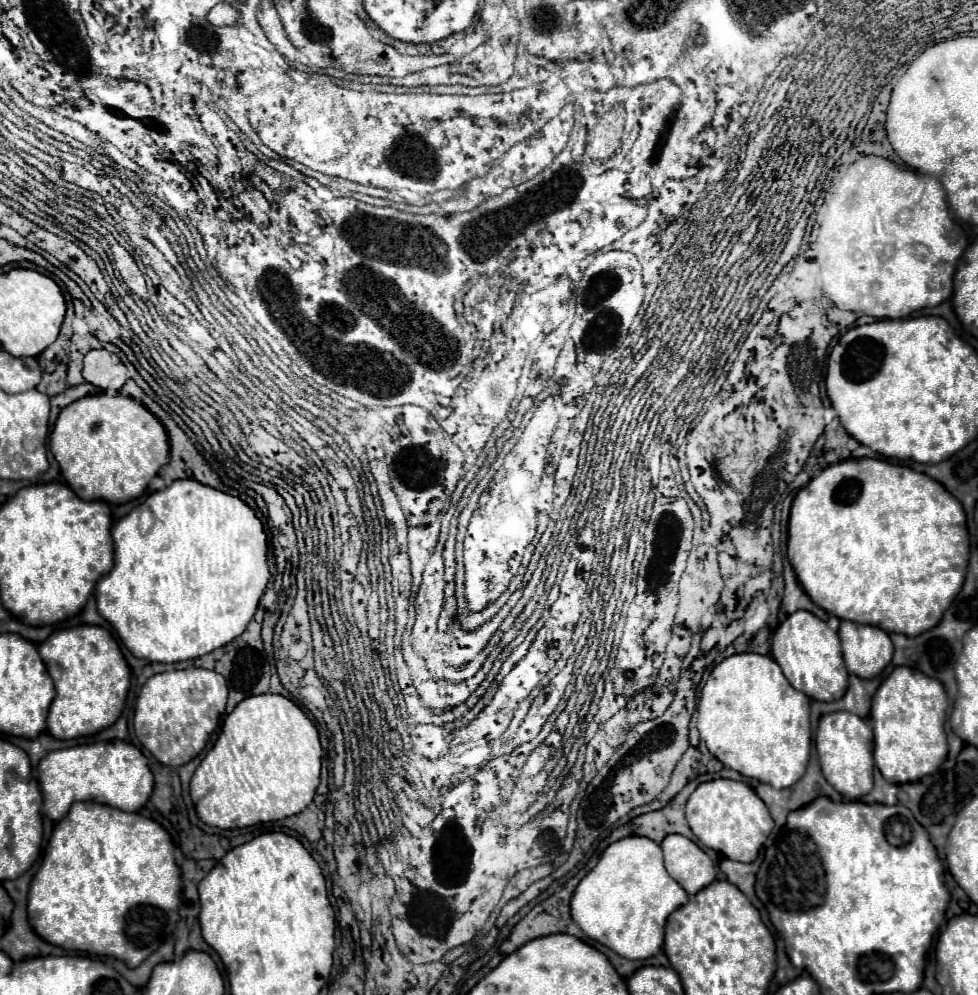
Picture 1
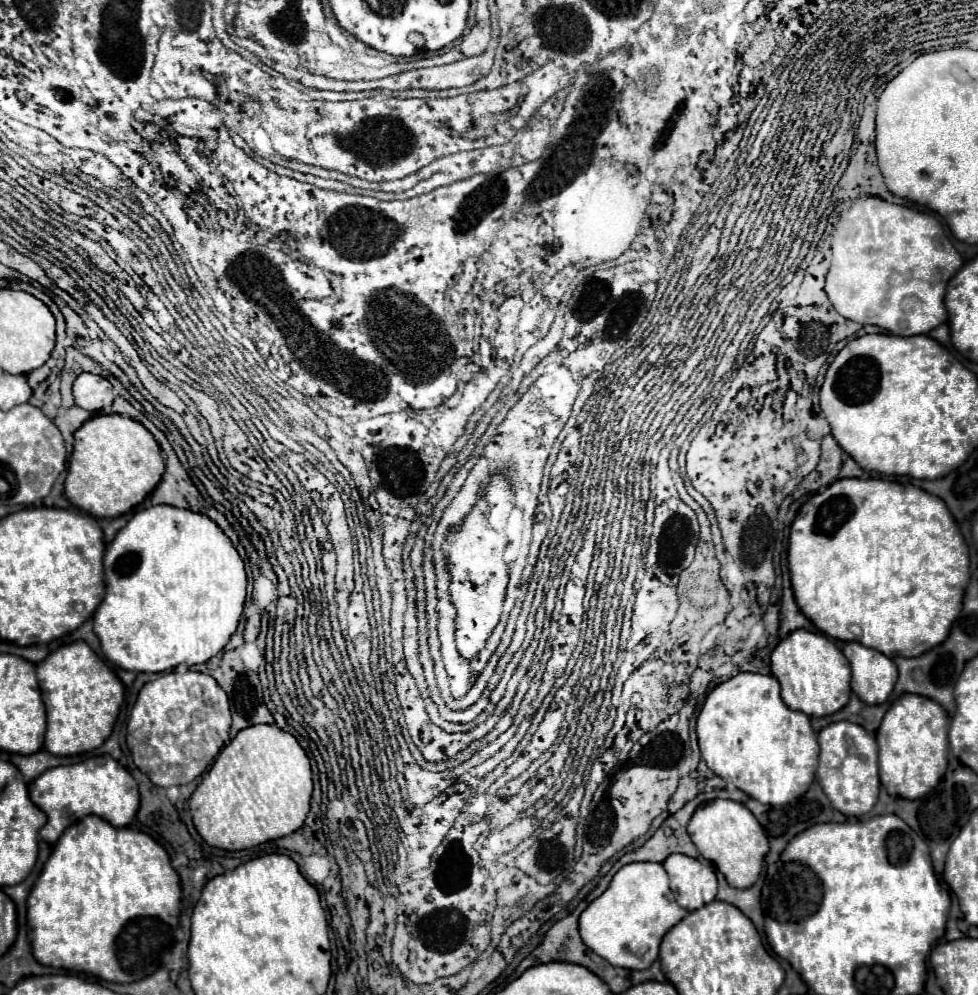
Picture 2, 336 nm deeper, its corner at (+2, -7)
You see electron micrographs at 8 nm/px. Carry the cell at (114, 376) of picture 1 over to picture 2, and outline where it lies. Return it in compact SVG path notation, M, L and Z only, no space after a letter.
M83 373L75 379L73 397L75 397L75 405L91 413L111 411L111 403L115 399L111 383L105 377L93 373Z

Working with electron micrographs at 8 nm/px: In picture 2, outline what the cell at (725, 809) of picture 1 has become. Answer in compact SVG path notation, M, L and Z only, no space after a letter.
M727 799L709 801L695 811L687 831L699 853L725 875L731 887L747 889L757 881L763 867L763 859L769 853L769 841L759 821L751 815L751 811L747 811L743 803Z

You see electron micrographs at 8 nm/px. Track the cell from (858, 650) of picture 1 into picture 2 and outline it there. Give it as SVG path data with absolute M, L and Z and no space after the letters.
M845 643L843 653L851 663L851 689L857 693L857 697L867 705L885 703L897 681L897 665L883 653L861 643Z

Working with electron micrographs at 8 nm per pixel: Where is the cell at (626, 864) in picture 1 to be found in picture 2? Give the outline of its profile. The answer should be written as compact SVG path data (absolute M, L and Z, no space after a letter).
M629 863L621 867L607 891L579 917L583 943L615 967L647 969L659 955L663 935L677 925L687 911L677 905L669 889L669 875L661 863Z

